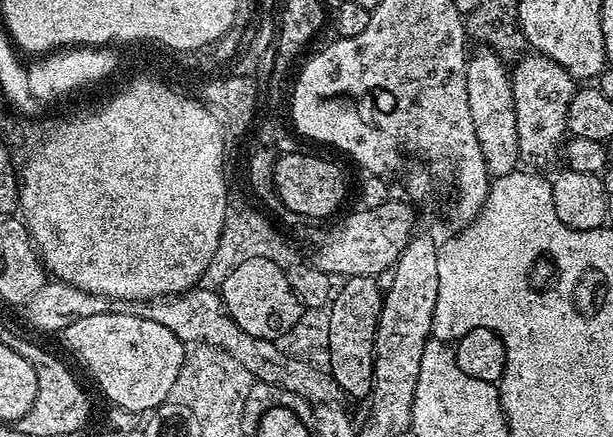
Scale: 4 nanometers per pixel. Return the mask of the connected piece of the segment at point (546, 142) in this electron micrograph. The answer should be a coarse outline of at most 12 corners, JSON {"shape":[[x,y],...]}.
{"shape":[[543,53],[510,73],[520,158],[559,160],[576,78]]}

